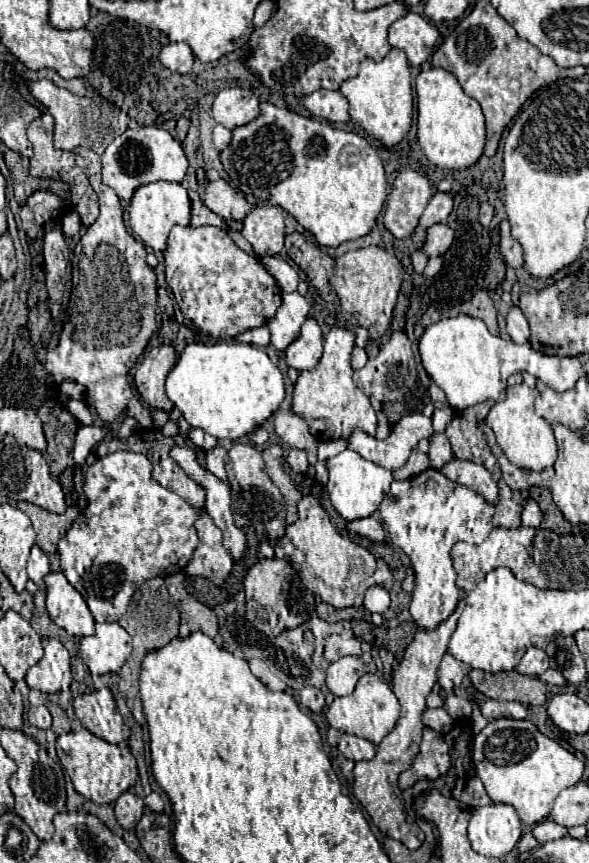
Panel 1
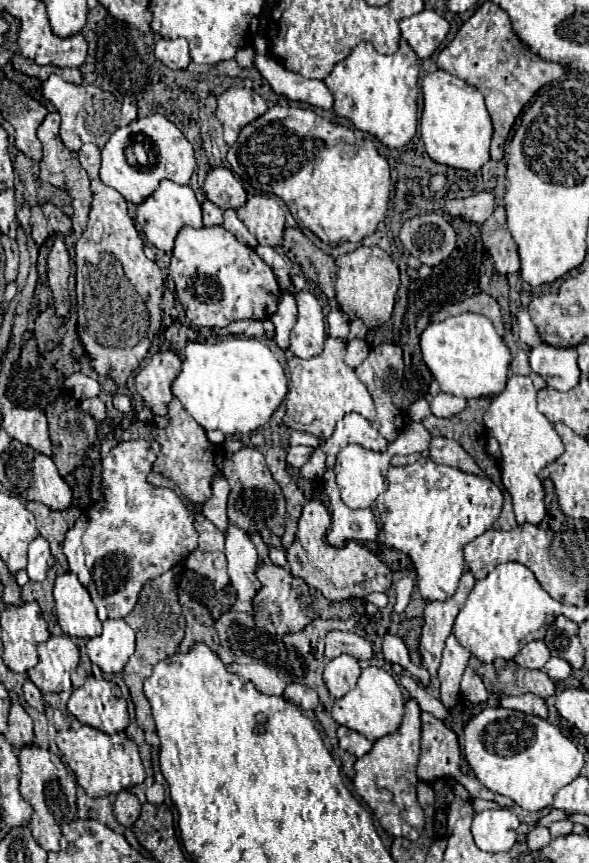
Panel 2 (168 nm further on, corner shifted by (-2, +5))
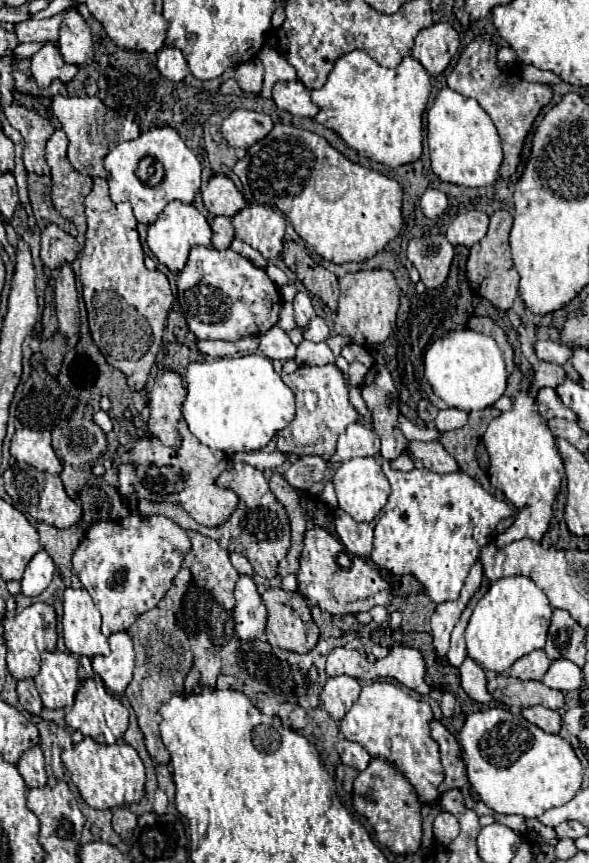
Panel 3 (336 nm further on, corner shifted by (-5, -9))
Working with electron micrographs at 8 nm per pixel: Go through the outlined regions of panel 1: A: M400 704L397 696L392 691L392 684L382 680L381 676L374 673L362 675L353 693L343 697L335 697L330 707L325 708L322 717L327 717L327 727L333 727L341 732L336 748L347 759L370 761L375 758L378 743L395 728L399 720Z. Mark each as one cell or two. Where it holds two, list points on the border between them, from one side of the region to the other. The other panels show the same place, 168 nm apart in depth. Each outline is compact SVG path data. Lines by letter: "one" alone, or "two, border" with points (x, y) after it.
A: two, border (341, 734), (349, 733), (361, 736), (370, 740), (376, 746)

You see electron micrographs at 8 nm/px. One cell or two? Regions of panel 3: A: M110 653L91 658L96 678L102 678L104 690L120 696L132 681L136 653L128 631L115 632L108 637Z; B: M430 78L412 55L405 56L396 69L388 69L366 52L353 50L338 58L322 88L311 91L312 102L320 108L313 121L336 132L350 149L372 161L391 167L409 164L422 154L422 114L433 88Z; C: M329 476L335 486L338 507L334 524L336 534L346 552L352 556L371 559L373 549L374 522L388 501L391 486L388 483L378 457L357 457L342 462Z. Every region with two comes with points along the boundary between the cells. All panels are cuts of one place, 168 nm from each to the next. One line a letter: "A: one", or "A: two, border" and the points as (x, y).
A: one
B: one
C: two, border (339, 508), (344, 509), (357, 521), (366, 521), (373, 524)

